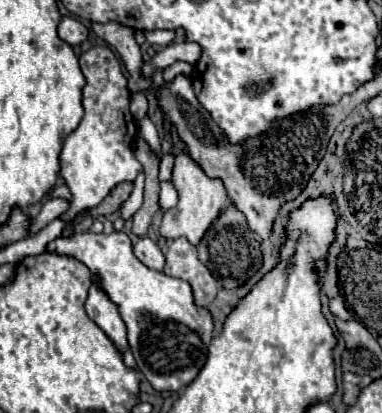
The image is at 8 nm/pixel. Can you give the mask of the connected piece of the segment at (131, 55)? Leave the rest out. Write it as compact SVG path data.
M93 22L91 28L99 38L103 38L111 48L115 48L119 52L119 56L121 56L121 60L129 72L131 92L143 92L145 88L153 86L151 80L143 80L141 50L139 50L139 44L135 42L133 30L129 26L123 26L119 22L107 22L107 24Z

